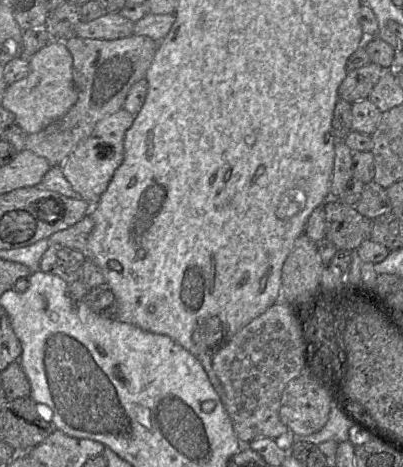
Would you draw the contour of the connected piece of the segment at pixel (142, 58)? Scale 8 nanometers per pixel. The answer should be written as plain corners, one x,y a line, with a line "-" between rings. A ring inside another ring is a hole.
135,34
116,40
87,39
74,35
64,42
73,58
72,74
77,101
61,118
37,133
27,135
25,141
25,149
45,158
51,167
61,166
100,120
122,108
131,87
145,79
158,46
158,42
150,37

